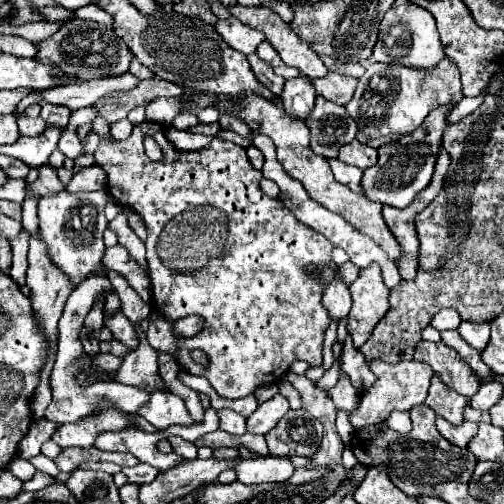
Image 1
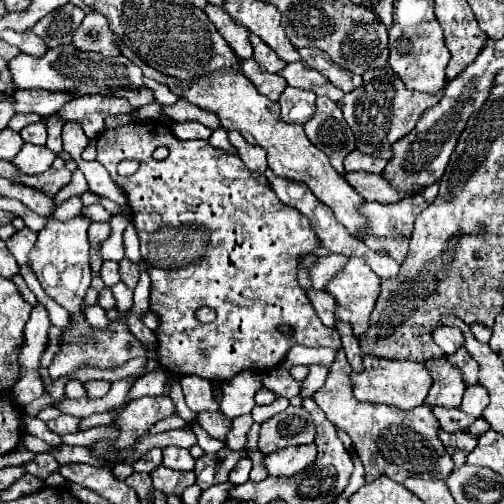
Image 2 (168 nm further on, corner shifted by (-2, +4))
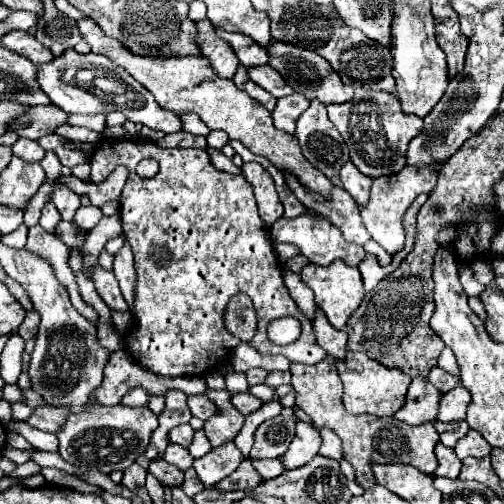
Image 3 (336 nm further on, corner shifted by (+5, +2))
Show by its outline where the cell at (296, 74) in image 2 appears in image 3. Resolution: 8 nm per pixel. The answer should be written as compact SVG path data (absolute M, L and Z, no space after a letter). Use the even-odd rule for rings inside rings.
M262 65L262 67L250 67L248 69L248 77L260 85L262 89L266 89L270 95L274 95L276 99L284 97L286 91L286 83L282 79L282 75L278 71L274 71L270 65Z

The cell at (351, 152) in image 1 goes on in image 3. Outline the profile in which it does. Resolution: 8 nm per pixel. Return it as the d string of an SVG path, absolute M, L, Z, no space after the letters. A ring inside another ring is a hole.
M348 161L348 163L340 169L340 179L342 179L342 187L356 199L358 205L366 205L366 203L368 203L372 179L364 177L364 175L352 165L352 161Z

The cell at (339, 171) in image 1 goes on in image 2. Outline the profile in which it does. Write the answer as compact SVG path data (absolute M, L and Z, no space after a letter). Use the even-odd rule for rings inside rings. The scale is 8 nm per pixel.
M353 171L345 173L345 181L359 191L367 201L379 201L379 203L393 203L405 197L403 193L395 191L385 179L379 175L367 175L367 171Z

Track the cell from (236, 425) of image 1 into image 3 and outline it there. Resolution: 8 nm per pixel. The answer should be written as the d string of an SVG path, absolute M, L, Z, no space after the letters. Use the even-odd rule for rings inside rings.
M224 443L216 449L212 449L208 455L200 457L194 461L194 469L200 477L200 481L206 487L216 485L218 481L222 481L224 477L228 477L232 471L236 471L236 467L244 461L242 453L236 449L236 445Z

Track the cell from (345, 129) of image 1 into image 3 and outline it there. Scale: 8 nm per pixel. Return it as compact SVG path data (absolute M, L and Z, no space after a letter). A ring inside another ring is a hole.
M312 101L310 107L300 115L294 137L298 139L302 155L316 169L320 169L320 173L324 173L332 185L340 187L338 173L350 155L348 151L340 151L344 139L328 121L326 107L320 105L320 101Z

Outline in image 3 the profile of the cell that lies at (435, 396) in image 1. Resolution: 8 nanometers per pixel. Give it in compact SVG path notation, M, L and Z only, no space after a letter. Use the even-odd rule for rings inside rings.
M436 421L434 423L434 427L436 427L436 431L440 433L440 441L446 445L446 447L454 447L456 445L456 441L460 439L460 437L464 437L466 433L468 433L468 423L466 421L452 421L452 423L440 423L440 421Z

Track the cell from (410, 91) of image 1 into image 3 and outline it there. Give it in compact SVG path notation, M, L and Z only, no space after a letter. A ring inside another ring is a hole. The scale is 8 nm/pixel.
M356 87L354 99L350 103L328 105L328 119L344 137L350 149L352 163L358 167L360 173L372 179L392 175L404 169L408 143L412 141L412 137L416 137L416 133L420 133L420 129L424 129L420 117L402 113L400 101L394 95L372 91L368 87Z

